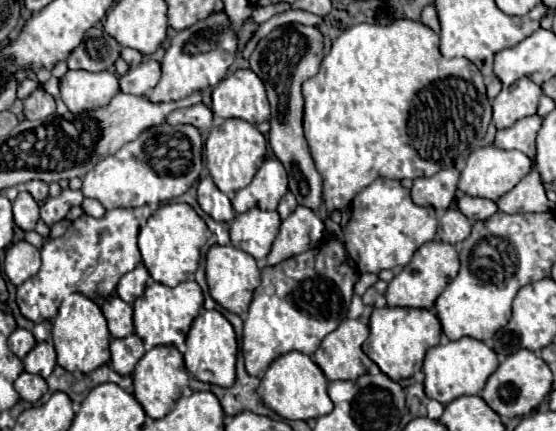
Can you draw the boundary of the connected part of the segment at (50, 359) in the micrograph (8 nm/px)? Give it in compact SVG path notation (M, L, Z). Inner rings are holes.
M50 341L36 343L34 349L24 359L26 371L42 375L44 379L50 375L50 371L54 369L54 365L56 365L56 351L54 351L54 347L52 347Z

